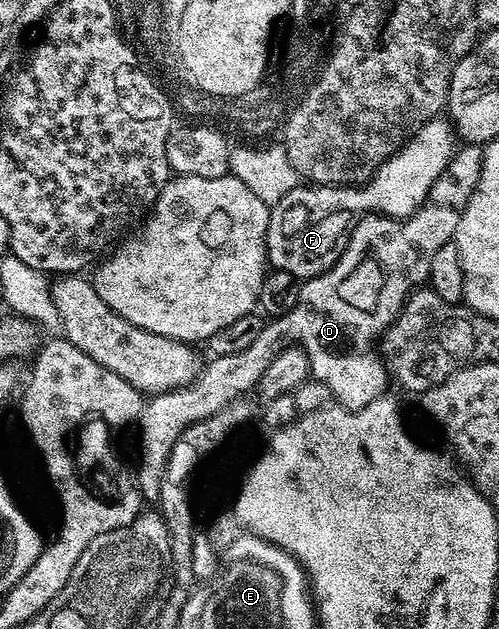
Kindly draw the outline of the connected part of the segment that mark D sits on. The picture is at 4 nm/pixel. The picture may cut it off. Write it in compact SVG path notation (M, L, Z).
M475 143L464 144L464 149L454 154L451 159L451 164L448 165L447 170L433 183L433 187L427 192L427 198L423 200L423 204L415 210L414 213L402 218L396 219L394 217L388 217L386 215L368 215L360 217L359 221L355 225L355 228L351 230L351 235L347 239L347 245L343 249L343 253L335 261L333 268L327 270L326 273L317 275L316 277L306 278L300 284L299 287L299 302L297 307L293 307L293 311L289 311L283 317L274 318L270 323L264 324L261 335L257 335L257 340L253 342L249 347L245 347L245 351L237 351L233 355L225 355L224 357L212 356L211 362L202 366L201 372L190 385L187 385L183 389L168 389L166 393L155 393L154 396L146 402L143 411L143 420L141 422L141 433L143 429L143 466L137 470L137 476L139 478L139 489L142 491L144 498L148 502L155 503L159 500L159 492L161 491L164 469L167 468L167 462L170 459L171 452L174 449L174 445L180 439L183 431L197 423L198 421L209 419L210 416L221 411L223 408L229 407L231 403L237 400L239 397L250 394L252 390L258 386L259 382L263 380L265 375L265 367L269 367L273 354L280 348L281 343L298 343L305 351L305 355L309 359L309 367L311 368L310 376L314 380L325 383L331 388L334 400L338 402L340 406L350 407L354 410L364 409L371 401L376 401L377 398L384 396L388 392L387 381L389 382L389 370L380 354L377 352L377 342L380 340L381 334L388 329L395 321L395 318L399 316L399 312L403 309L403 305L407 302L408 297L420 288L431 276L431 264L433 263L433 255L437 255L437 251L441 251L441 247L448 244L454 238L457 227L459 226L459 219L462 214L463 208L466 207L467 201L471 197L471 193L475 190L475 184L479 181L479 171L483 166L483 154L480 146Z

